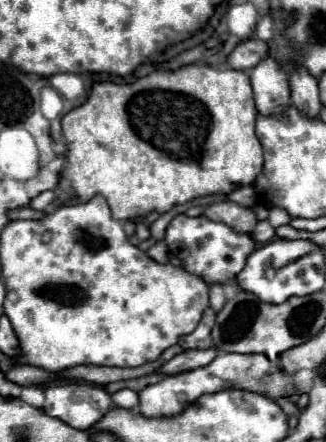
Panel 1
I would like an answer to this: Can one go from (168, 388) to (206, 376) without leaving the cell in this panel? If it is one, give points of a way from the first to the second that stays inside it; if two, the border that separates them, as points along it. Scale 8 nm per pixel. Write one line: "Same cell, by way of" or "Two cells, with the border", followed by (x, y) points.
Same cell, by way of (187, 377)

